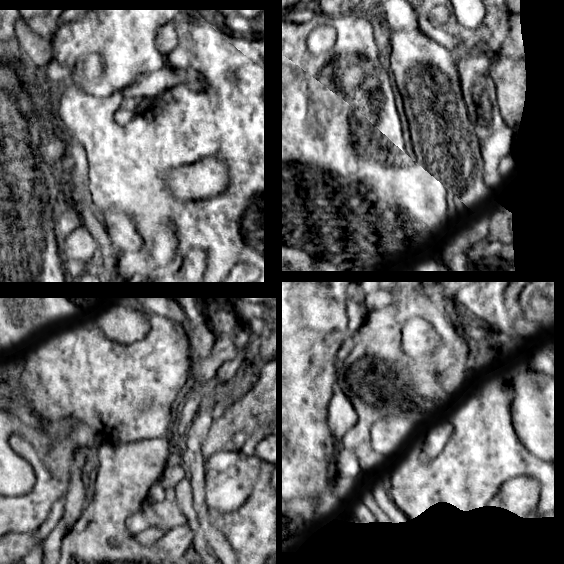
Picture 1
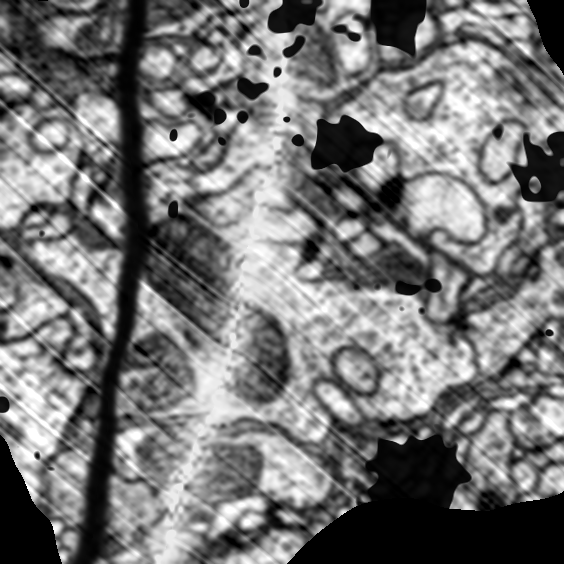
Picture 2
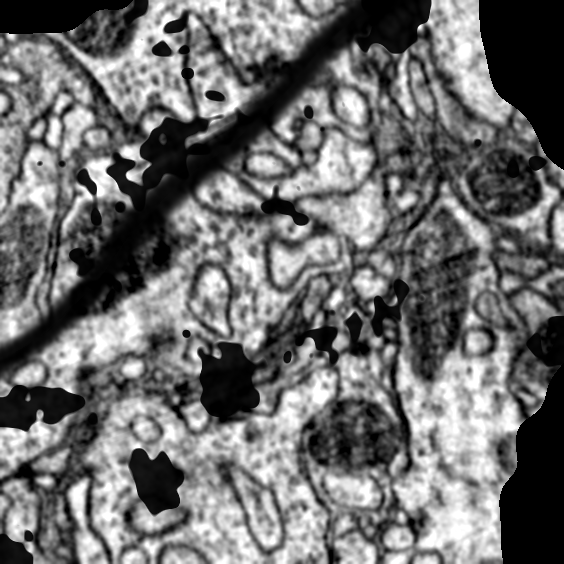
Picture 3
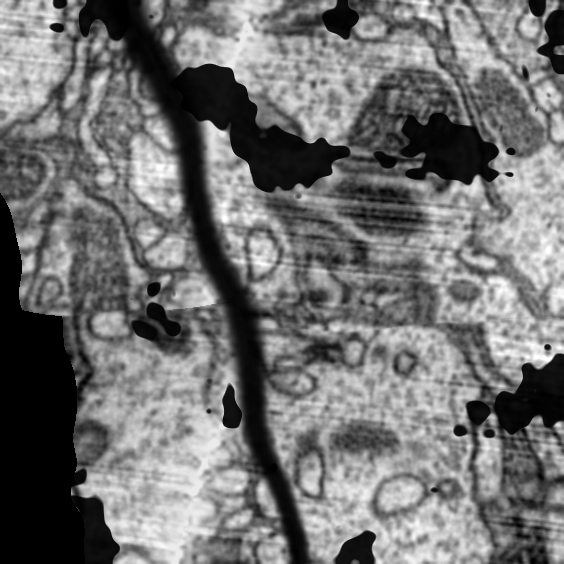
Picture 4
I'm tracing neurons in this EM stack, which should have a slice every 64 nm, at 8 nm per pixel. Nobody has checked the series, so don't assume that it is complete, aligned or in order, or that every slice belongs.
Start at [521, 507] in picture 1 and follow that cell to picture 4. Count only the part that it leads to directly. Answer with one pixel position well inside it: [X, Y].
[399, 493]

